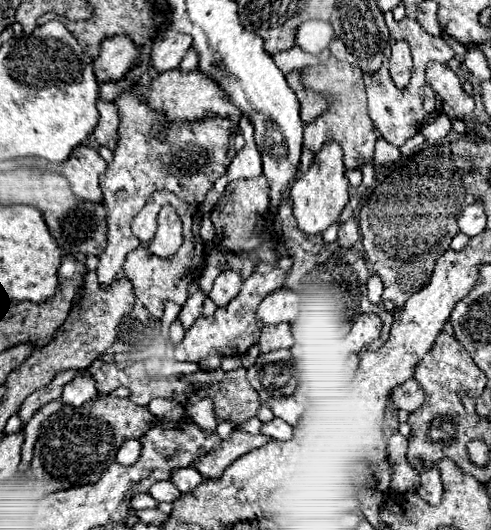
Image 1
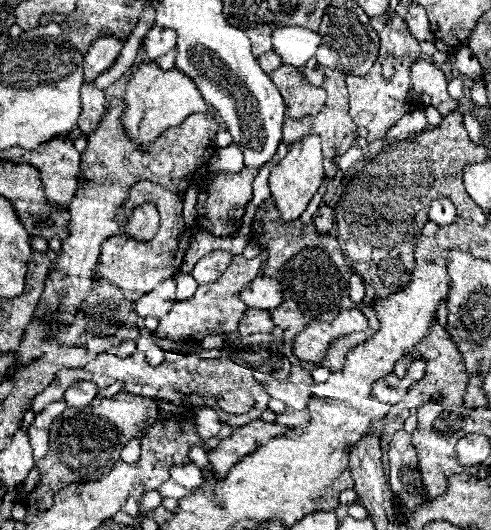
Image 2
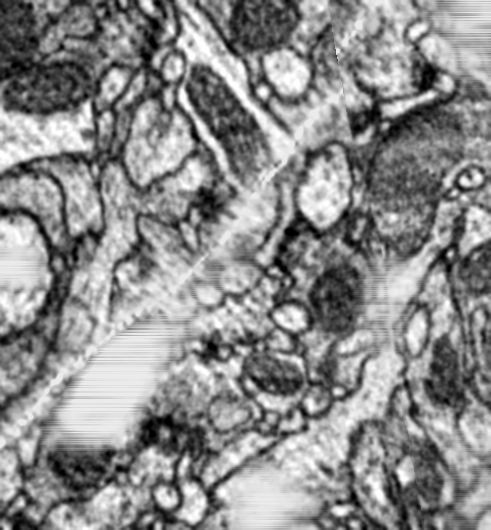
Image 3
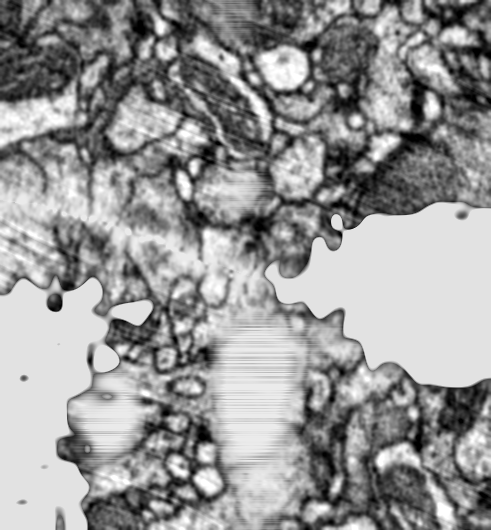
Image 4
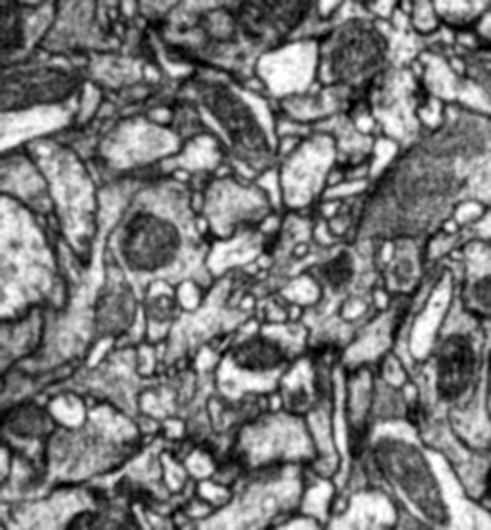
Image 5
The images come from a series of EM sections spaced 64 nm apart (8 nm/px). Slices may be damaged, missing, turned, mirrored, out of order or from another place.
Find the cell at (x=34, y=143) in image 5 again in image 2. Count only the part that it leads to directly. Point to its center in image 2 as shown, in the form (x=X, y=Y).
(x=58, y=163)

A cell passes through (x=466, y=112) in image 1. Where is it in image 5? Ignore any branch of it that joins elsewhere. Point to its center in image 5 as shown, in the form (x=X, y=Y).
(x=438, y=79)

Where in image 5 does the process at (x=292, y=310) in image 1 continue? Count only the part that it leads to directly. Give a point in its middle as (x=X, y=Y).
(x=299, y=289)

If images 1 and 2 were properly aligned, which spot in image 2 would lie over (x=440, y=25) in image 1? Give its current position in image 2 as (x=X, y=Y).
(x=432, y=31)

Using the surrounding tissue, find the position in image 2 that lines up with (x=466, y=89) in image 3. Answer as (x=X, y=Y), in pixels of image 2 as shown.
(x=447, y=116)

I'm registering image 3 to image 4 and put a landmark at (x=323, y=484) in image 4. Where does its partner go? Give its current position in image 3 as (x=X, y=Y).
(x=334, y=486)

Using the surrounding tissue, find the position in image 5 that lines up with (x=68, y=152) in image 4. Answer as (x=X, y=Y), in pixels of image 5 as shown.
(x=70, y=157)

